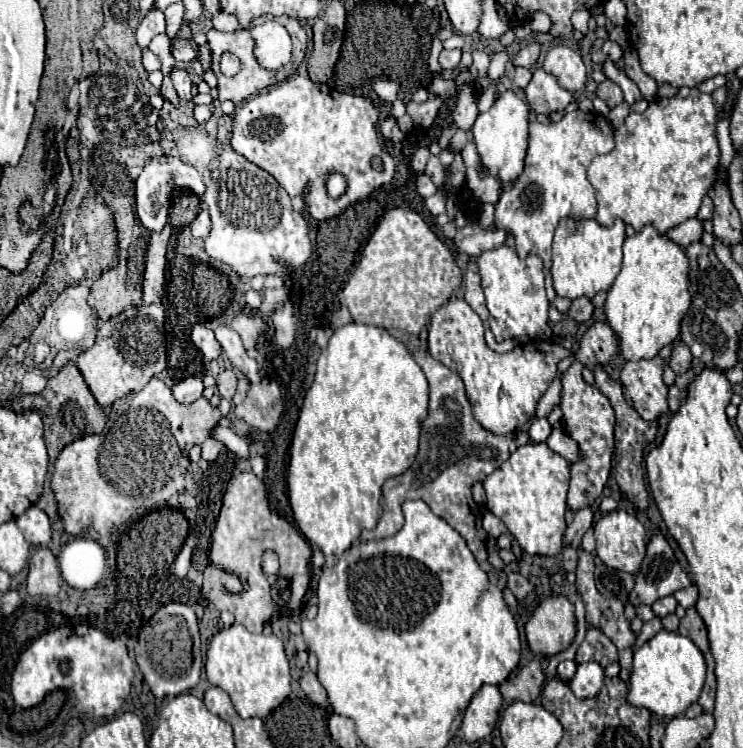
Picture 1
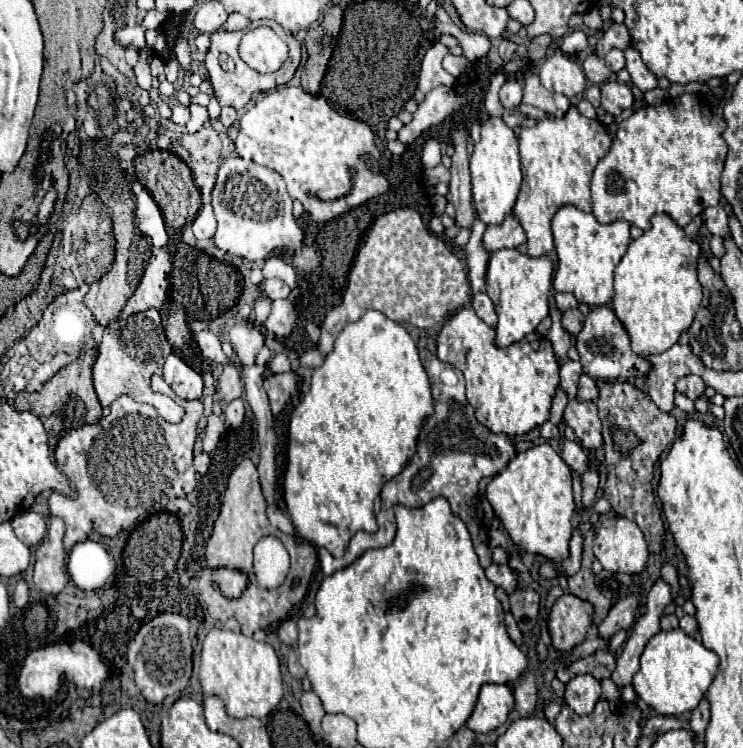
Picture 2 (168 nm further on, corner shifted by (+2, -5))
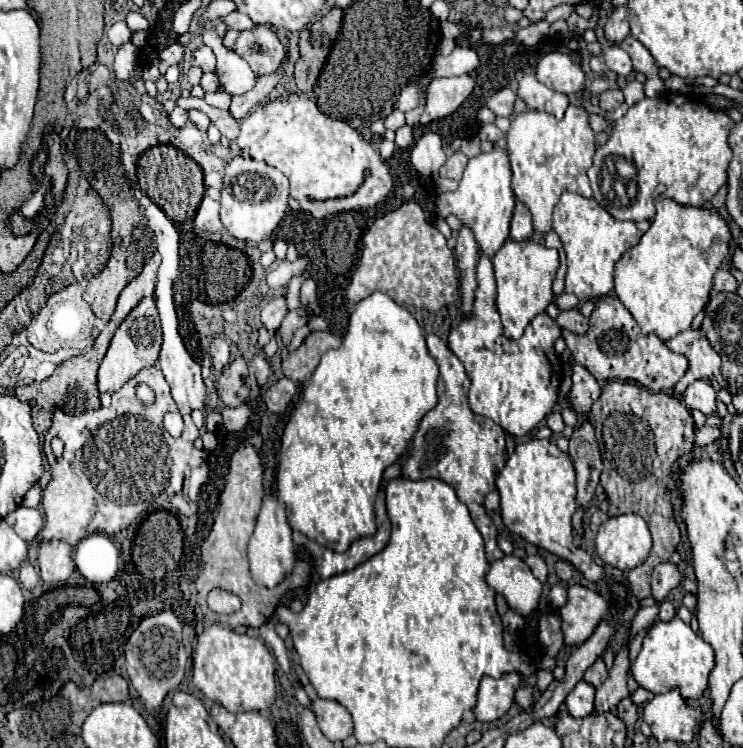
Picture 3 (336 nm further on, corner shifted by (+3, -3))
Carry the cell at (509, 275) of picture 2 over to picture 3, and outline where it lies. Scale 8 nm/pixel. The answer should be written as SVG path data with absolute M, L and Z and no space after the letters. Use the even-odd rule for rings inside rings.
M507 240L493 256L493 268L497 278L497 308L505 328L505 336L517 340L533 316L545 312L553 300L551 284L559 268L559 252L547 248L535 240Z

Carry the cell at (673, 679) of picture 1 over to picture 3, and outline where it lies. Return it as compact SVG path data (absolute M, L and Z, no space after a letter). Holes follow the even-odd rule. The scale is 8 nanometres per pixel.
M675 616L669 622L655 622L653 628L643 638L643 648L633 662L633 678L639 686L647 688L651 694L669 692L669 688L679 686L681 694L687 700L697 700L707 688L709 672L715 666L713 648L691 630L689 624L685 624L679 616Z

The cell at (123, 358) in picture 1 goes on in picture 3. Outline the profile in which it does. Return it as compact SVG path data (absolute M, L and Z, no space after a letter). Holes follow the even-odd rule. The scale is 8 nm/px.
M143 298L117 328L111 346L99 366L99 392L117 392L139 370L153 366L159 357L162 331L154 298Z

